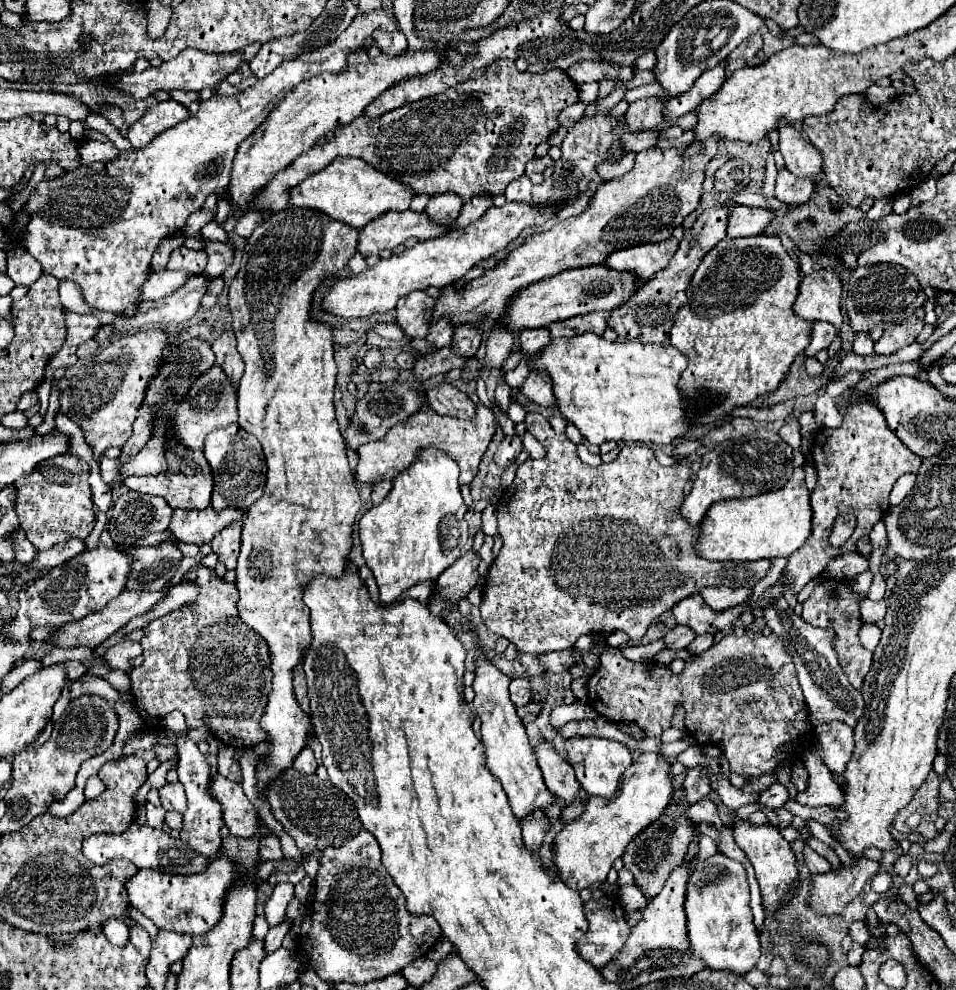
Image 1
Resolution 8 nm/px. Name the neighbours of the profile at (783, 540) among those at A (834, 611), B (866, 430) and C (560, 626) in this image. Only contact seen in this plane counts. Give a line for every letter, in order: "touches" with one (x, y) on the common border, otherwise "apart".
A: apart
B: touches (811, 526)
C: touches (722, 561)

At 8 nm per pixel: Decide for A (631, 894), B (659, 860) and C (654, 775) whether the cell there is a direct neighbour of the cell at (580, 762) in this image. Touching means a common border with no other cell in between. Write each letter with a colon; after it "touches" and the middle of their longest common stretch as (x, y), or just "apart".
A: apart
B: apart
C: touches (620, 783)

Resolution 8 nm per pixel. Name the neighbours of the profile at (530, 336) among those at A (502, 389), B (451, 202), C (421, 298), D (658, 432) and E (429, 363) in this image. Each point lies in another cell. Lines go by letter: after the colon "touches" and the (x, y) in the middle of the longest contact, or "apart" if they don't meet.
A: apart
B: apart
C: apart
D: touches (545, 346)
E: apart

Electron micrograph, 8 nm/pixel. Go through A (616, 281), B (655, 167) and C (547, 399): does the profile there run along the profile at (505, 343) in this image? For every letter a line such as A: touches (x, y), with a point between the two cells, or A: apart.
A: touches (508, 328)
B: touches (493, 327)
C: apart

